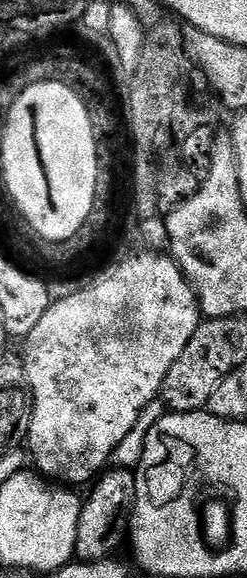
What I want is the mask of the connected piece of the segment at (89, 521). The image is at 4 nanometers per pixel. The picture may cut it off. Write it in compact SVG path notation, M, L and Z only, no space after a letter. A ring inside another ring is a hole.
M112 465L94 479L87 498L82 499L83 511L77 520L77 544L75 558L81 562L96 562L112 557L119 545L124 545L125 531L129 526L128 511L135 505L135 472ZM95 486L95 487L94 487ZM127 510L127 511L126 511ZM123 513L125 513L123 515Z

